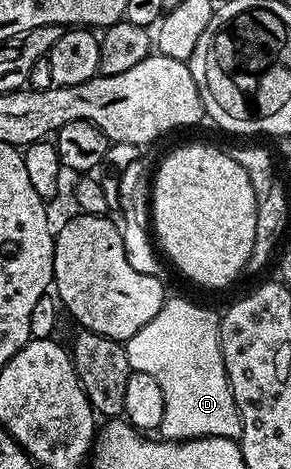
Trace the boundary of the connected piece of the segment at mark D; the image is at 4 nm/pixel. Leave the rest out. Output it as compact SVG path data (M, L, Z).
M171 296L162 304L160 311L136 335L132 335L124 344L128 363L135 373L152 375L164 395L164 419L160 430L167 441L190 441L194 437L232 437L242 436L242 424L234 396L230 390L230 380L224 367L222 348L218 338L220 317L216 312L197 305L194 301L185 301L182 297Z

